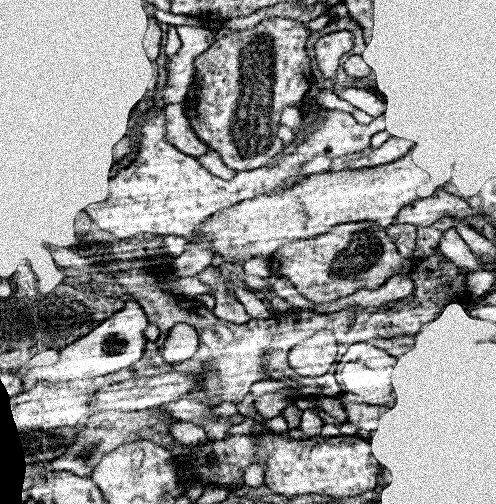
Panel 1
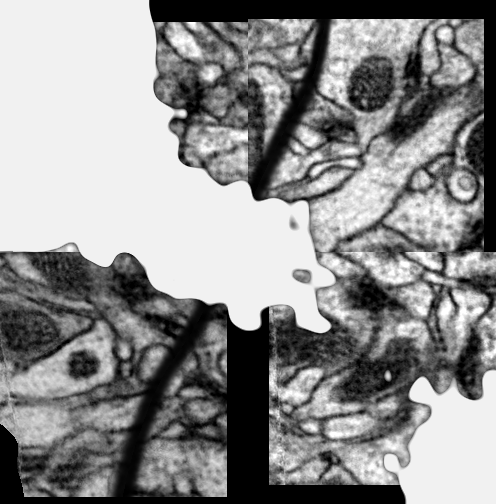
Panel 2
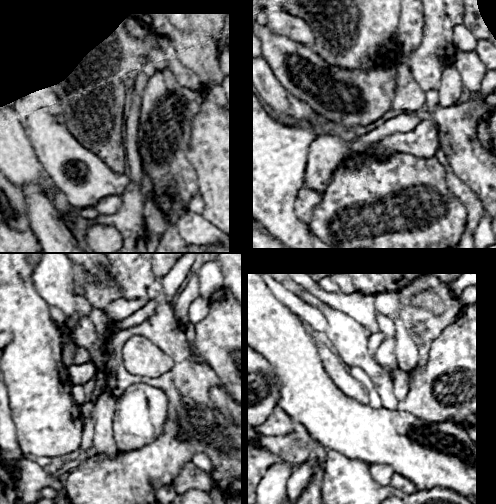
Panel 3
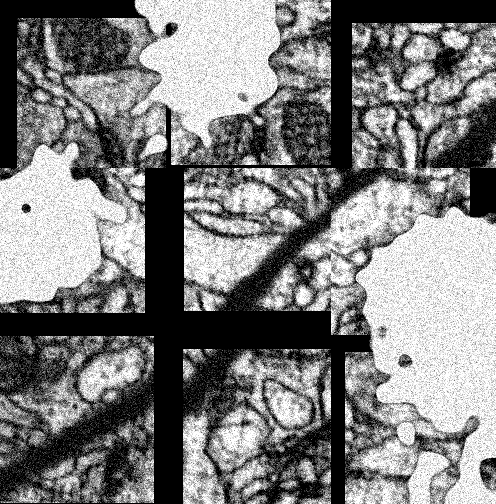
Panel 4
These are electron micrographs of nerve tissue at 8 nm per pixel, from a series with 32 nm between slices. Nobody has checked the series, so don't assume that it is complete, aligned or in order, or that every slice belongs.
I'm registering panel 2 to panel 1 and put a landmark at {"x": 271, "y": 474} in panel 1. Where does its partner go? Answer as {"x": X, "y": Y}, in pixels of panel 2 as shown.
{"x": 203, "y": 481}

